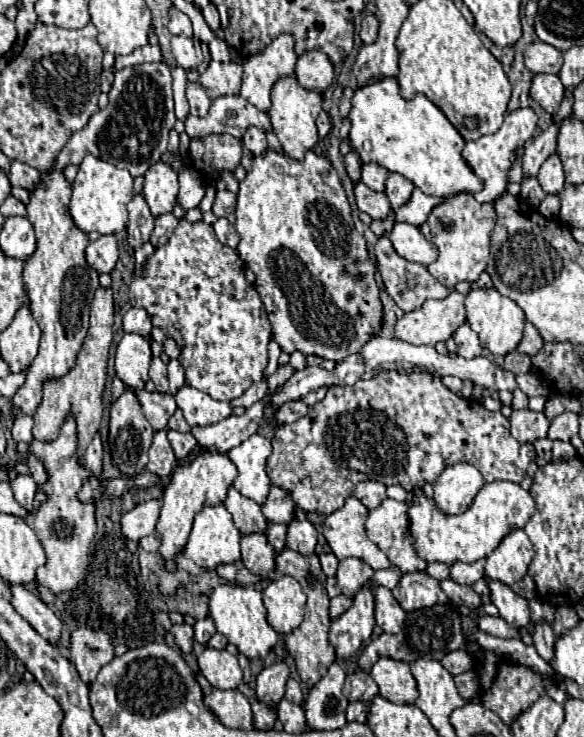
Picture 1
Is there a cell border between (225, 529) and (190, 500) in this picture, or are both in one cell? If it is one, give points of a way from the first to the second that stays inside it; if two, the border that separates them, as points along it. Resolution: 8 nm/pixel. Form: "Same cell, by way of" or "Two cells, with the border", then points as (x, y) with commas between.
Two cells, with the border (182, 554), (187, 545), (197, 514), (207, 506), (218, 506), (223, 503)

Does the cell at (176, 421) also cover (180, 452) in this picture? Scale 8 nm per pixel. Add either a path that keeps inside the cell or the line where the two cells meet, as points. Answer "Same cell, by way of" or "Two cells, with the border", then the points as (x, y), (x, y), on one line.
Two cells, with the border (168, 430), (176, 430), (184, 433), (191, 431)

